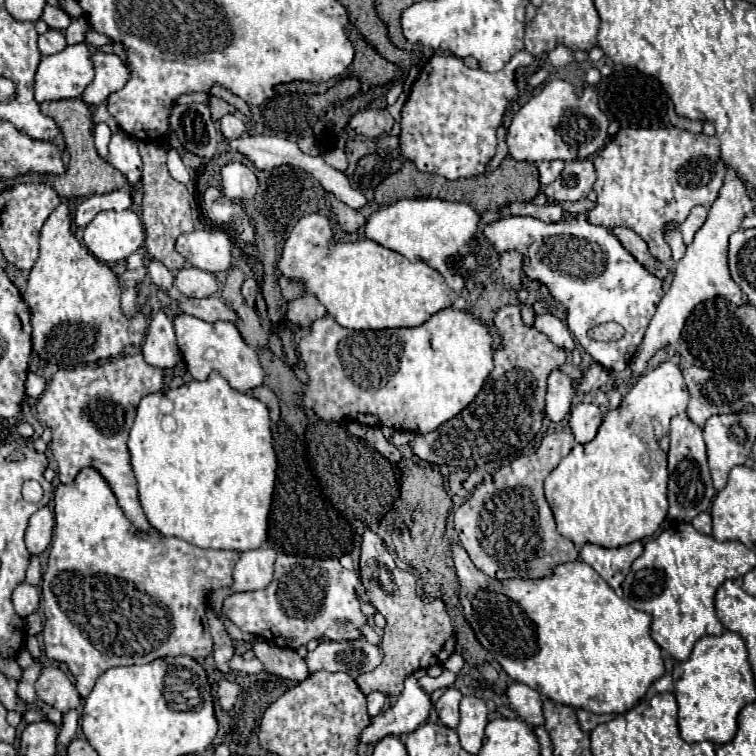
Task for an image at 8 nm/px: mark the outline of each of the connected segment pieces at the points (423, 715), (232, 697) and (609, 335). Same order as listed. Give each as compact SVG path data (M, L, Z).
M408 676L394 708L388 708L386 712L380 712L378 716L370 718L370 724L360 732L358 740L372 746L386 736L410 734L428 720L428 712L430 696L422 692L414 676Z
M220 680L218 682L218 700L220 700L220 708L224 712L230 712L234 708L234 702L240 696L240 684L236 684L234 680Z
M606 322L606 324L598 324L588 332L590 338L594 340L620 340L624 336L624 328L616 322Z

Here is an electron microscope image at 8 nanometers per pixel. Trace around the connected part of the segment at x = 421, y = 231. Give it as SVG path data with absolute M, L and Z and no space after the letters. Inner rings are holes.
M416 198L416 200L398 200L396 204L384 206L370 214L364 226L366 238L378 242L384 248L390 248L410 262L416 258L424 260L438 272L446 272L446 262L452 254L462 254L474 248L474 236L478 226L478 214L472 206L464 202L446 202L434 198Z

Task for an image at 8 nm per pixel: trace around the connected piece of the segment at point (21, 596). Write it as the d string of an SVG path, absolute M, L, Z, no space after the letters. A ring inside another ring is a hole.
M28 582L20 584L14 594L12 594L12 602L14 602L14 610L18 616L26 618L28 614L32 614L36 608L38 608L38 602L40 602L40 592L38 588L30 586Z

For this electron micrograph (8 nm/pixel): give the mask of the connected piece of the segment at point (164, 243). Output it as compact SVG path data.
M138 142L140 156L144 160L144 170L142 170L142 190L144 190L144 200L142 200L142 220L146 226L146 248L148 256L154 256L160 260L168 270L176 272L184 266L184 258L176 252L174 240L182 232L192 232L194 222L192 222L192 212L190 212L190 196L188 188L180 182L176 182L167 168L167 152L164 148L156 144L146 144Z

